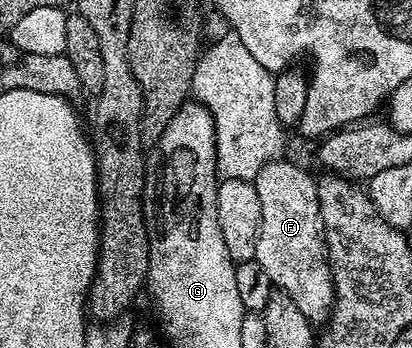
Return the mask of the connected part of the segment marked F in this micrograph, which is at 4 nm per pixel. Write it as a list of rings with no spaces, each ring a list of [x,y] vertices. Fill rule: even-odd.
[[[284,161],[267,162],[262,172],[258,172],[254,179],[258,200],[262,200],[262,224],[256,241],[255,260],[262,266],[262,271],[266,272],[273,287],[288,294],[290,300],[298,304],[302,316],[320,324],[331,315],[332,303],[336,301],[336,289],[332,283],[332,269],[328,263],[328,245],[324,243],[324,225],[318,208],[317,179],[311,178],[302,167]]]

